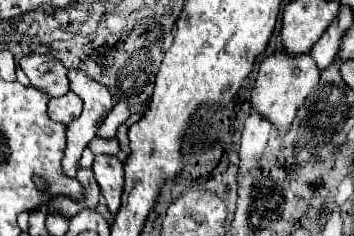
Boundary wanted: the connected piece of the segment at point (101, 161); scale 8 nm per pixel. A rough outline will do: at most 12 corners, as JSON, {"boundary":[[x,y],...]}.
{"boundary":[[96,155],[92,171],[116,213],[122,197],[122,161]]}

